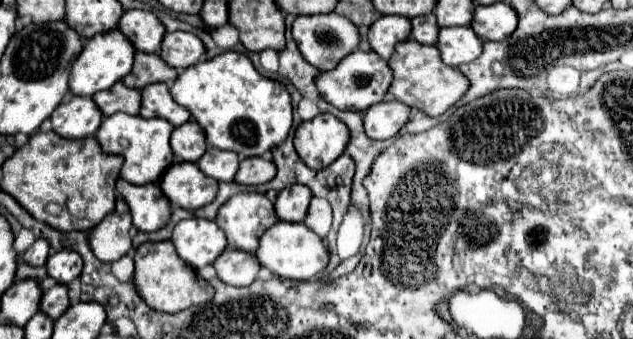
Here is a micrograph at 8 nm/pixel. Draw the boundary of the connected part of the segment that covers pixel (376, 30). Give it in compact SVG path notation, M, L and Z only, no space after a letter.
M381 16L377 22L371 24L369 42L371 48L383 58L389 60L395 44L407 40L411 34L411 20L405 16Z

